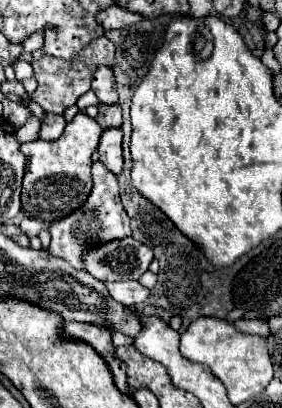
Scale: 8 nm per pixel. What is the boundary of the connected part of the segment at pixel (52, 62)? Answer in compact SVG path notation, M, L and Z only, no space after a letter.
M101 37L101 39L95 39L91 45L87 45L79 57L75 57L73 61L63 61L63 59L57 59L57 57L49 57L49 55L43 55L41 59L33 59L31 61L31 67L33 67L33 77L37 79L37 89L35 93L31 95L31 101L41 105L45 111L49 113L57 113L61 115L67 107L75 105L75 101L87 93L91 89L91 77L95 73L95 69L99 65L107 65L107 67L115 67L115 45Z

